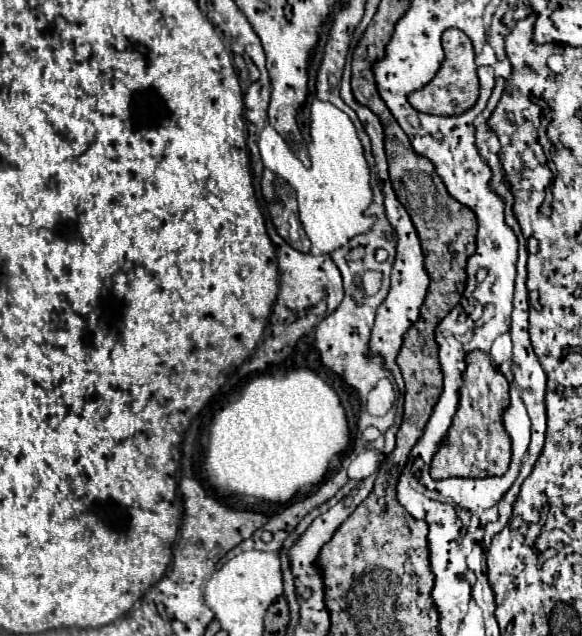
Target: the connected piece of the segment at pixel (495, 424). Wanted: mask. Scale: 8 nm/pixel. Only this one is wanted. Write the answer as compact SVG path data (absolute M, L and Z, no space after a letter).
M484 351L466 353L466 369L462 373L460 399L452 425L438 445L438 451L430 463L430 475L434 479L446 477L480 477L480 475L504 475L510 465L510 437L502 425L502 409L508 405L508 381L492 365L490 355Z

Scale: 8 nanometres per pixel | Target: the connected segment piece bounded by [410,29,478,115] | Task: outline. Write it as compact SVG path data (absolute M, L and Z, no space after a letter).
M446 29L442 33L442 49L444 49L444 61L434 75L434 79L424 85L422 89L410 93L410 105L422 113L432 115L460 115L466 111L466 95L472 95L478 99L478 77L476 77L476 63L474 63L474 49L468 41L466 33L460 29Z

